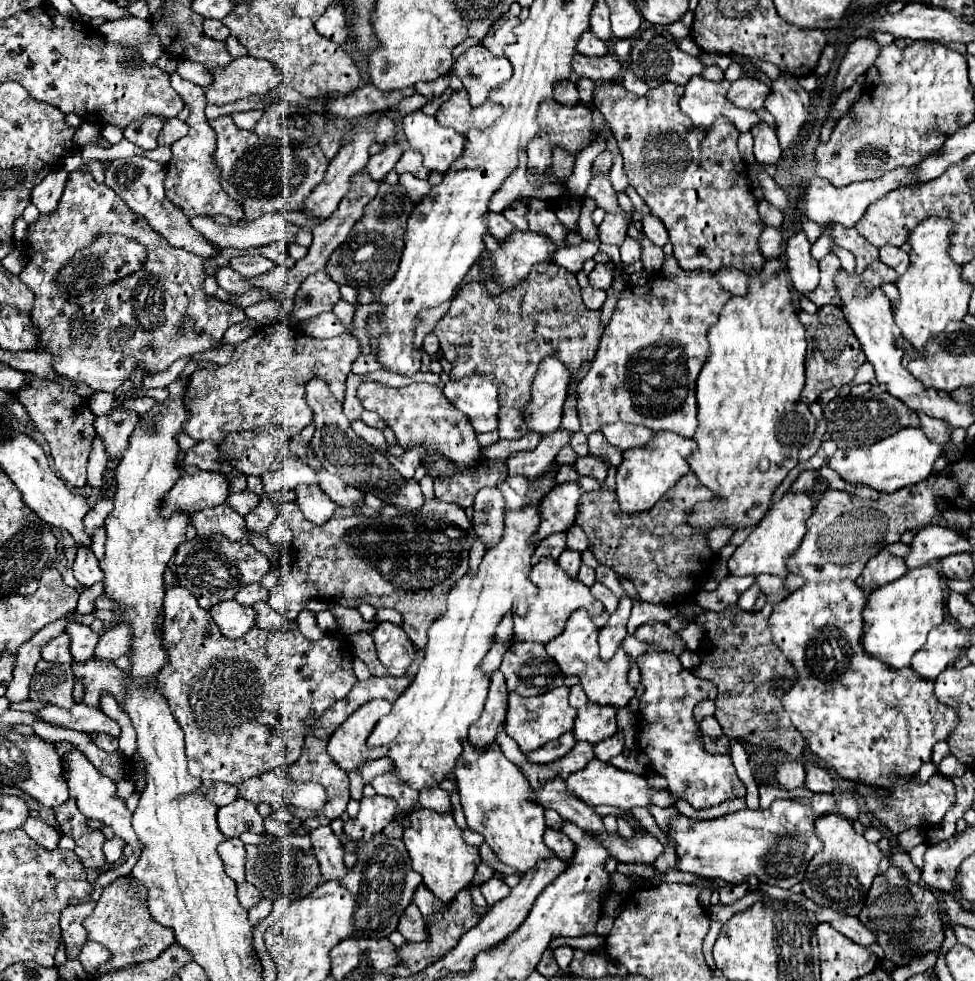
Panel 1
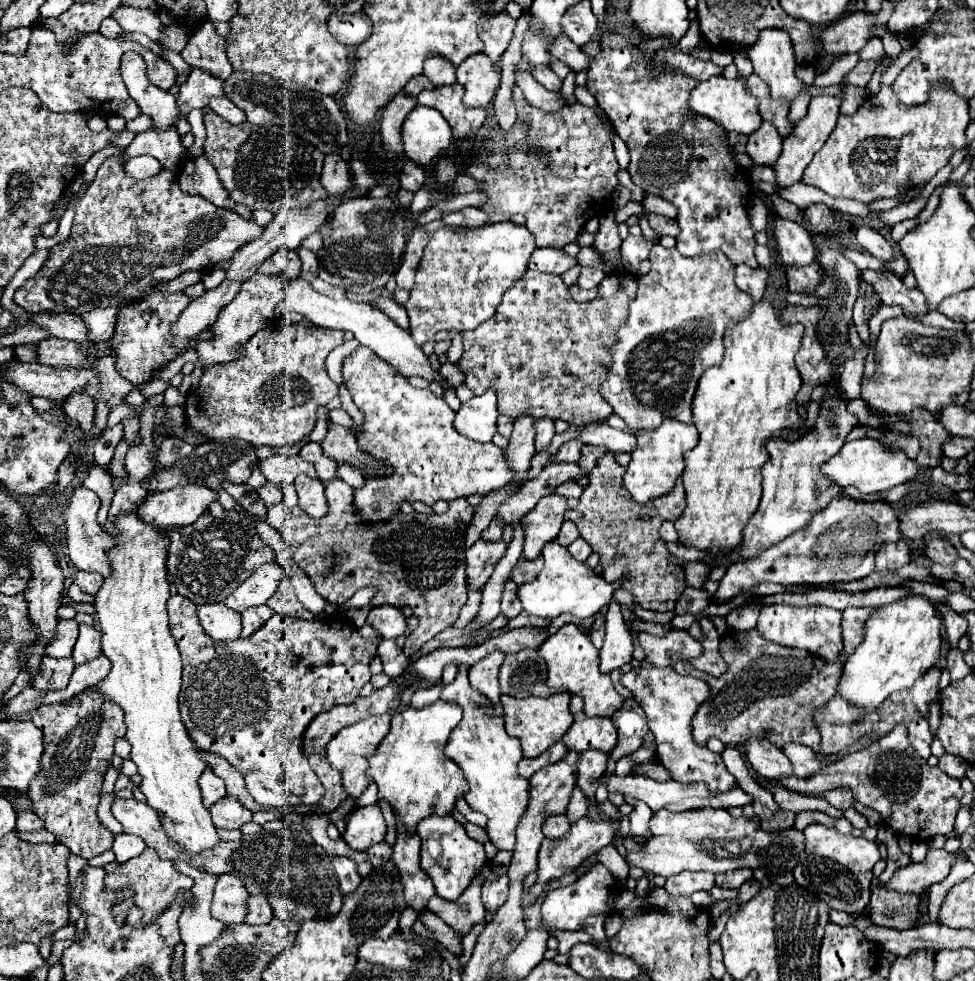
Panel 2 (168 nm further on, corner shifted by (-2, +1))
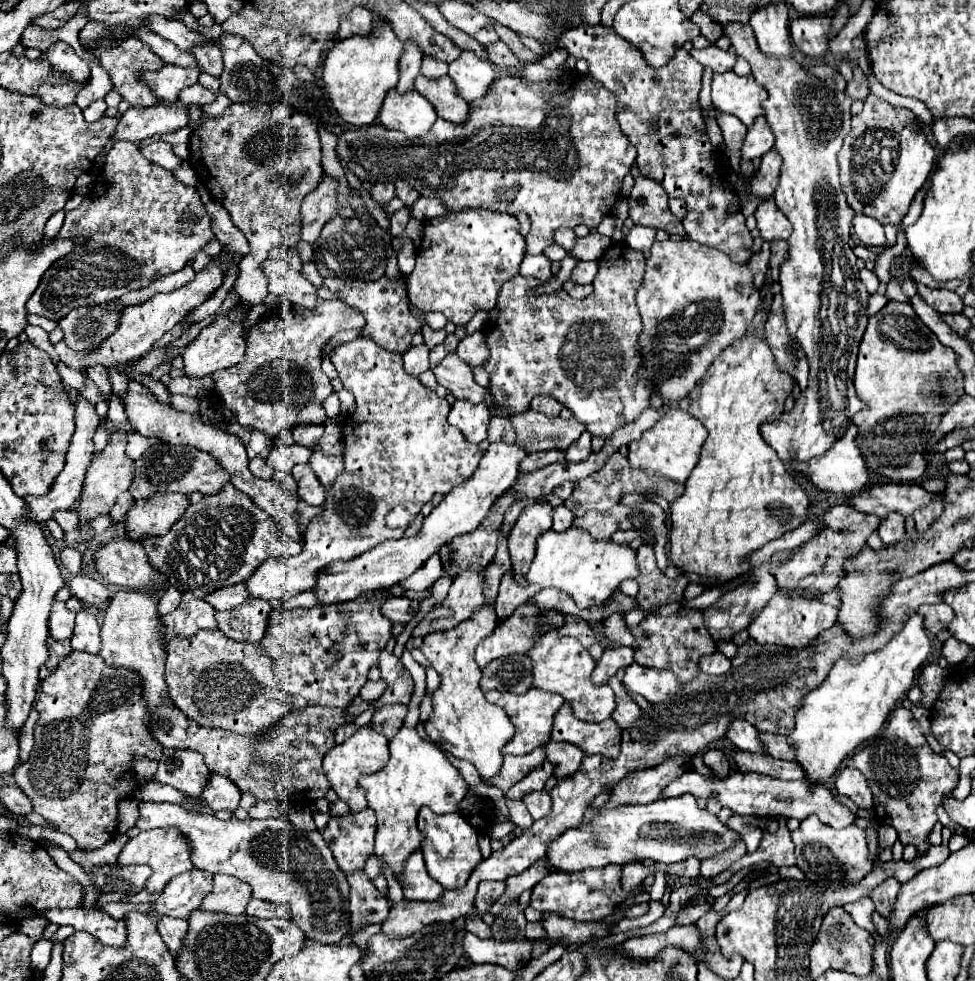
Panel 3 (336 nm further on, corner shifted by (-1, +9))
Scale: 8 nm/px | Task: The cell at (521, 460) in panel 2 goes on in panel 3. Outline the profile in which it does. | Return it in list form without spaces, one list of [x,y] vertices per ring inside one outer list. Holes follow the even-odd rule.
[[[491,443],[489,449],[485,451],[479,469],[475,475],[463,485],[451,491],[435,509],[429,517],[425,517],[423,527],[417,535],[413,537],[401,537],[397,541],[385,541],[371,551],[351,559],[351,561],[335,561],[323,573],[319,575],[319,581],[315,585],[317,597],[331,605],[331,603],[343,603],[359,597],[363,591],[369,589],[385,589],[391,587],[409,575],[413,575],[423,561],[427,561],[433,553],[439,551],[441,545],[451,543],[455,537],[473,531],[491,511],[491,505],[499,495],[503,495],[519,477],[519,463],[527,451],[519,447],[517,443]]]

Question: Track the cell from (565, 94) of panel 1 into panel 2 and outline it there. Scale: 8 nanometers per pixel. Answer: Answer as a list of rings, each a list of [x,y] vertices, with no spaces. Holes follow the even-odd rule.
[[[536,65],[536,67],[532,67],[530,71],[532,71],[532,77],[534,77],[538,83],[542,83],[548,91],[554,91],[554,93],[560,91],[562,79],[560,79],[548,65]]]

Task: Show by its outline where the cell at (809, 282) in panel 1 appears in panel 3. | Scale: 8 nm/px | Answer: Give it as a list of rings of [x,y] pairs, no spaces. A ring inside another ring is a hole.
[[[773,197],[765,199],[757,207],[755,219],[757,219],[757,227],[761,231],[761,237],[765,241],[773,241],[773,239],[787,241],[789,235],[791,235],[791,231],[793,231],[789,219],[775,207],[775,199]]]

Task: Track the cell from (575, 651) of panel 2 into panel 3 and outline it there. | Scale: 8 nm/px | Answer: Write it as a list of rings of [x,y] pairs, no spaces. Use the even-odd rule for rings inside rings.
[[[549,631],[535,643],[529,655],[533,659],[533,683],[537,689],[563,695],[565,701],[571,703],[577,719],[603,721],[611,717],[615,711],[615,693],[607,683],[603,683],[603,687],[595,687],[595,683],[591,683],[595,661],[575,637],[563,637],[557,631]]]

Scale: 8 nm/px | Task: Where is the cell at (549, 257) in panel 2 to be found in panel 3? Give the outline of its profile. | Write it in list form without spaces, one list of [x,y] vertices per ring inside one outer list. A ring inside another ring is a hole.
[[[539,253],[539,255],[525,255],[519,273],[521,275],[533,275],[533,277],[537,277],[541,281],[547,281],[547,279],[553,277],[551,261],[543,253]]]

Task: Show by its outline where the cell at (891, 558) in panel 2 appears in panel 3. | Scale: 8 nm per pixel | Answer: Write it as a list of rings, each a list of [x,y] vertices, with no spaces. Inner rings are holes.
[[[889,515],[877,529],[885,545],[895,545],[905,535],[905,519],[901,515]]]

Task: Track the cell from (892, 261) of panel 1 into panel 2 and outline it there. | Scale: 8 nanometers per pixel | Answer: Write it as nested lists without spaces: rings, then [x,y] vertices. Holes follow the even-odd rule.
[[[858,227],[856,241],[858,241],[858,245],[864,251],[874,255],[876,259],[882,259],[886,263],[893,261],[894,253],[892,246],[884,238],[884,235],[880,235],[876,229],[872,229],[872,227]]]

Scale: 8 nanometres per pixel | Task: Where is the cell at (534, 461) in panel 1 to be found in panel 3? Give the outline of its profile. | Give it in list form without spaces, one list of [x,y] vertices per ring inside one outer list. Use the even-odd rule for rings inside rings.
[[[355,339],[351,343],[339,345],[331,353],[331,363],[335,365],[343,387],[355,395],[357,409],[343,425],[343,445],[345,445],[345,471],[337,477],[335,485],[327,491],[323,503],[323,513],[311,521],[303,541],[303,551],[295,557],[267,559],[249,579],[247,591],[251,597],[261,597],[273,601],[279,597],[293,597],[315,587],[315,575],[333,563],[335,559],[355,559],[371,547],[403,537],[409,523],[421,511],[425,503],[431,501],[435,493],[447,495],[451,489],[463,485],[479,467],[483,451],[475,443],[467,443],[457,427],[447,423],[447,413],[451,405],[447,399],[437,397],[437,393],[425,387],[417,377],[409,375],[403,367],[403,355],[379,347],[371,339]]]

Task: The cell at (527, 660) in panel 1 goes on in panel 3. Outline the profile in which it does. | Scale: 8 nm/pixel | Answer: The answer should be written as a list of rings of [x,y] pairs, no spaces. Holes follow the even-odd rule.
[[[509,655],[491,661],[483,669],[481,687],[485,691],[511,691],[511,693],[525,693],[533,687],[533,663],[529,655]]]

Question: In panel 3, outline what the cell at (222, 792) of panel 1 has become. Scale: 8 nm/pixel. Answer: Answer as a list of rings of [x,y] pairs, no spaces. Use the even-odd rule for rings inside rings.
[[[163,749],[163,755],[159,759],[159,769],[153,775],[153,781],[171,785],[189,797],[201,797],[209,779],[211,779],[211,771],[203,763],[203,755],[187,749]]]

